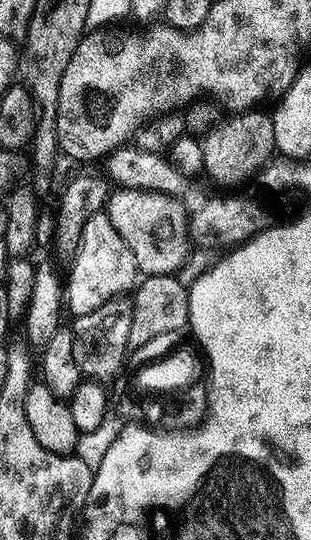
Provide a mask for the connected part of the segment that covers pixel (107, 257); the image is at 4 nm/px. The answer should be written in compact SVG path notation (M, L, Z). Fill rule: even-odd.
M104 211L92 213L86 219L80 240L75 242L70 264L72 270L68 275L66 273L63 300L66 302L67 312L72 312L73 318L98 311L102 303L127 294L138 281L134 251L130 251L130 247L126 247L126 239L122 239L118 231L114 231L114 223L110 223L107 212Z

